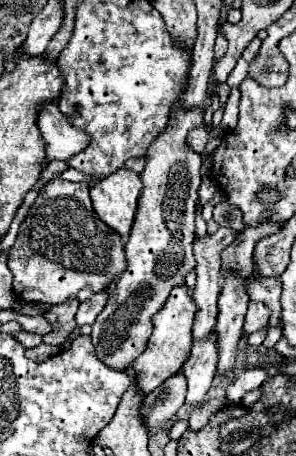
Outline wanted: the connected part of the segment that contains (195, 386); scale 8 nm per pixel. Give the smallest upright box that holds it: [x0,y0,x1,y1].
[183,336,217,406]

